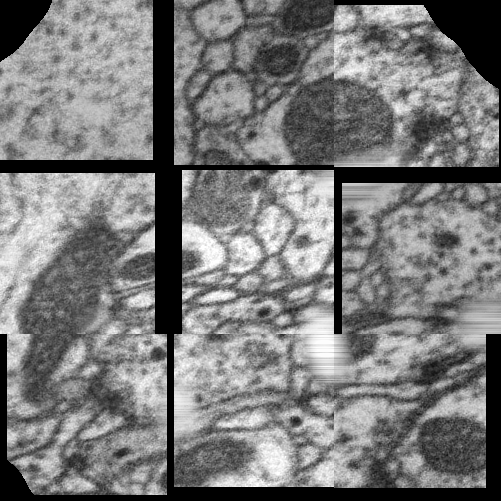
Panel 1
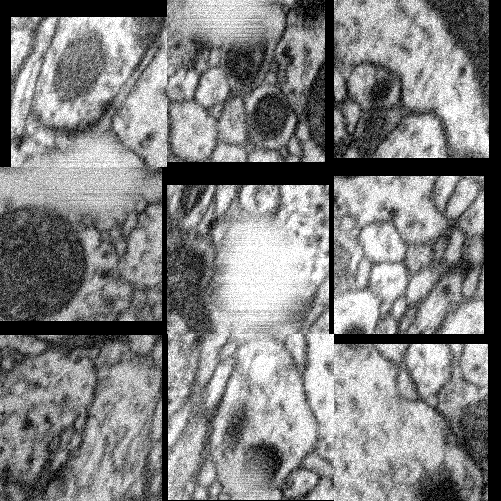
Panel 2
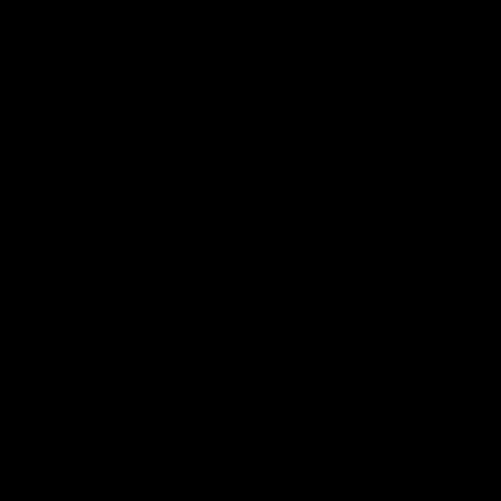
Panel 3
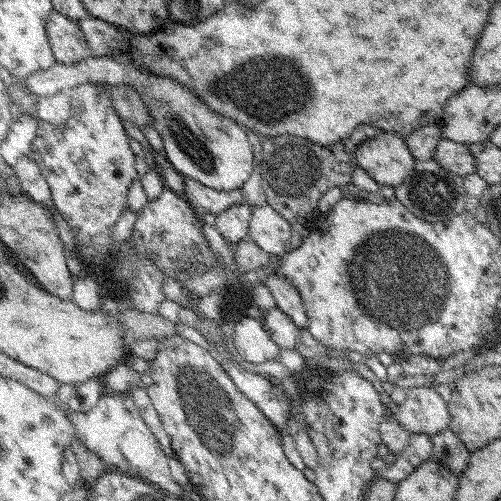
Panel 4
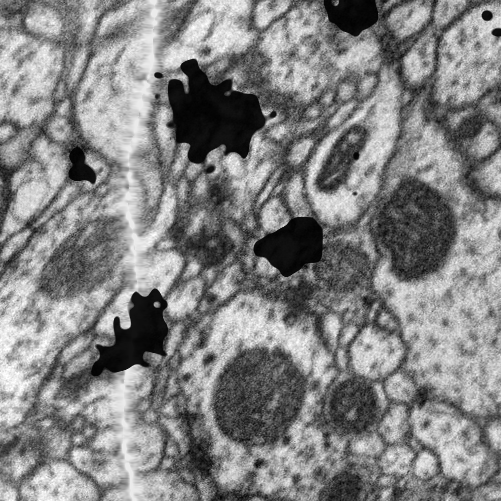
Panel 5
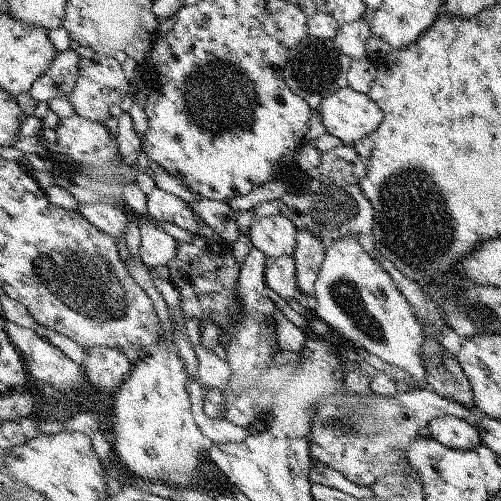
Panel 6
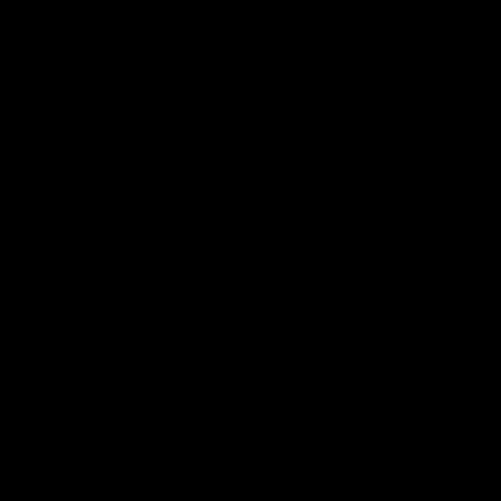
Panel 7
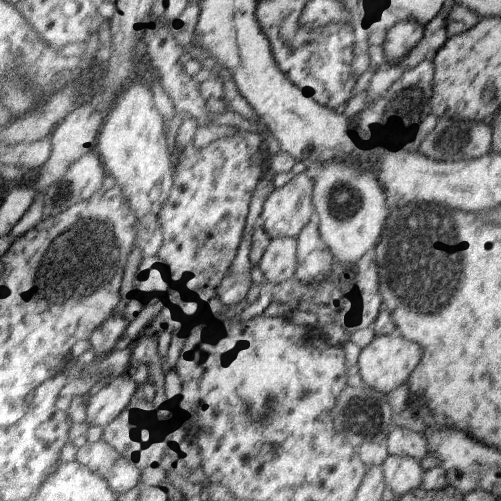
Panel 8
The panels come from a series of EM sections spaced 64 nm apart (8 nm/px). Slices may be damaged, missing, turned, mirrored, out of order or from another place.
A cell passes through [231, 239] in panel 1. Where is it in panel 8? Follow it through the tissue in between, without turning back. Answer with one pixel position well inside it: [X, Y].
[288, 209]

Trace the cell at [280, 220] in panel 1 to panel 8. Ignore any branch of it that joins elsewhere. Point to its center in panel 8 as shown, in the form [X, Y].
[279, 264]

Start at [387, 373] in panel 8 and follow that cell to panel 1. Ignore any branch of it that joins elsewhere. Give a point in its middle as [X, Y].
[228, 97]

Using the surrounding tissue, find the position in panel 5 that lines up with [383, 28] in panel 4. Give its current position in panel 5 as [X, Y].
[499, 317]

